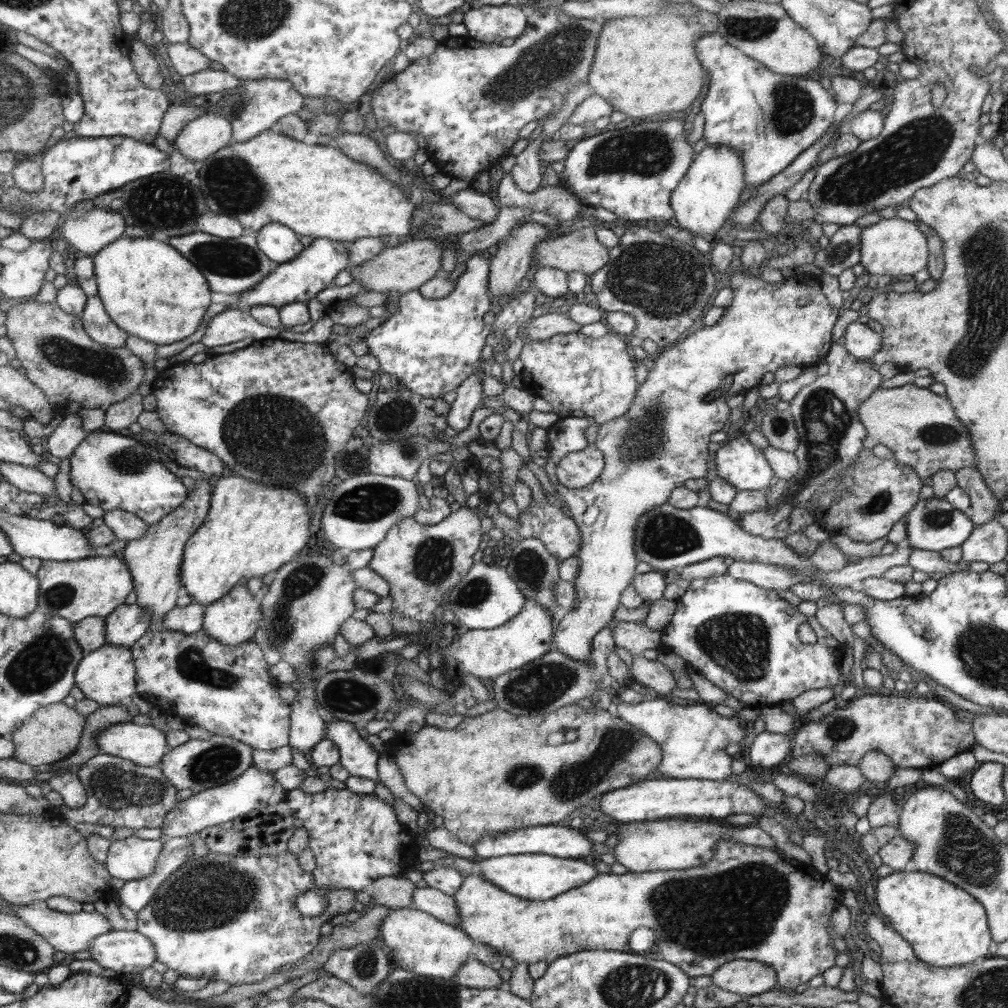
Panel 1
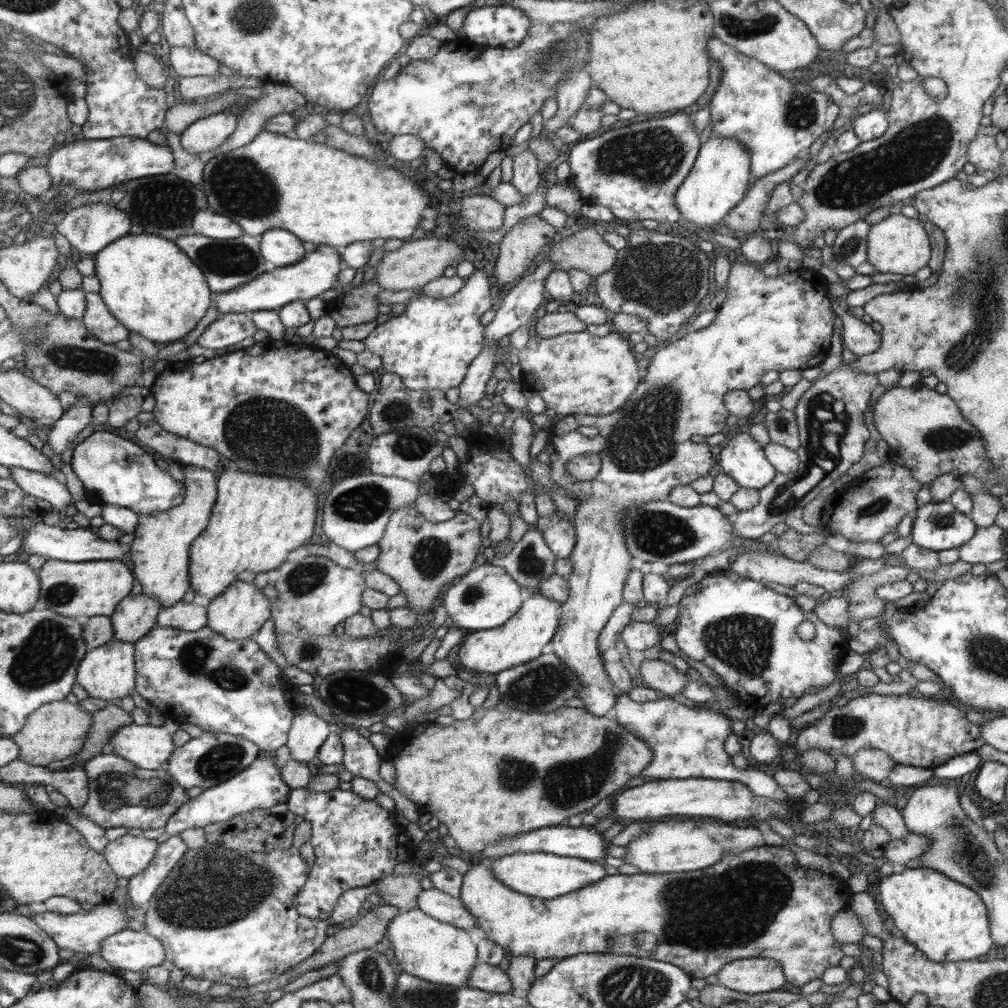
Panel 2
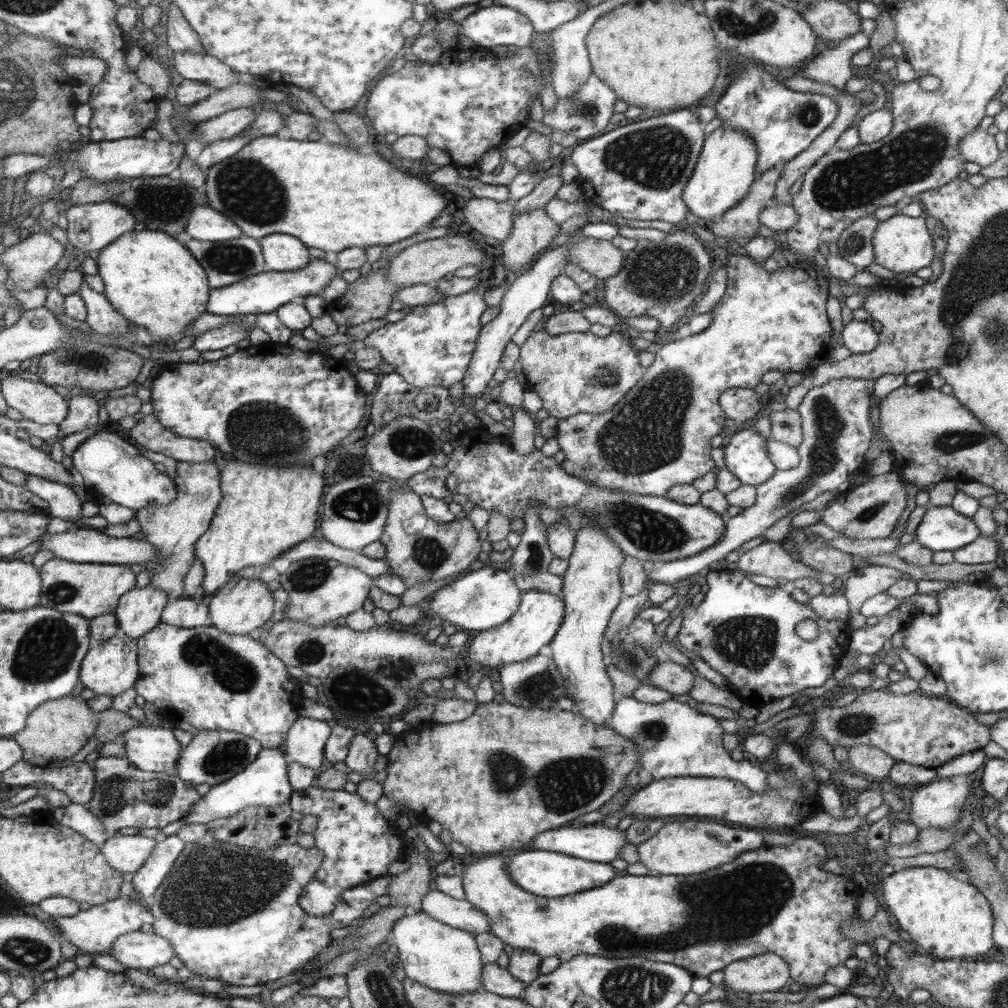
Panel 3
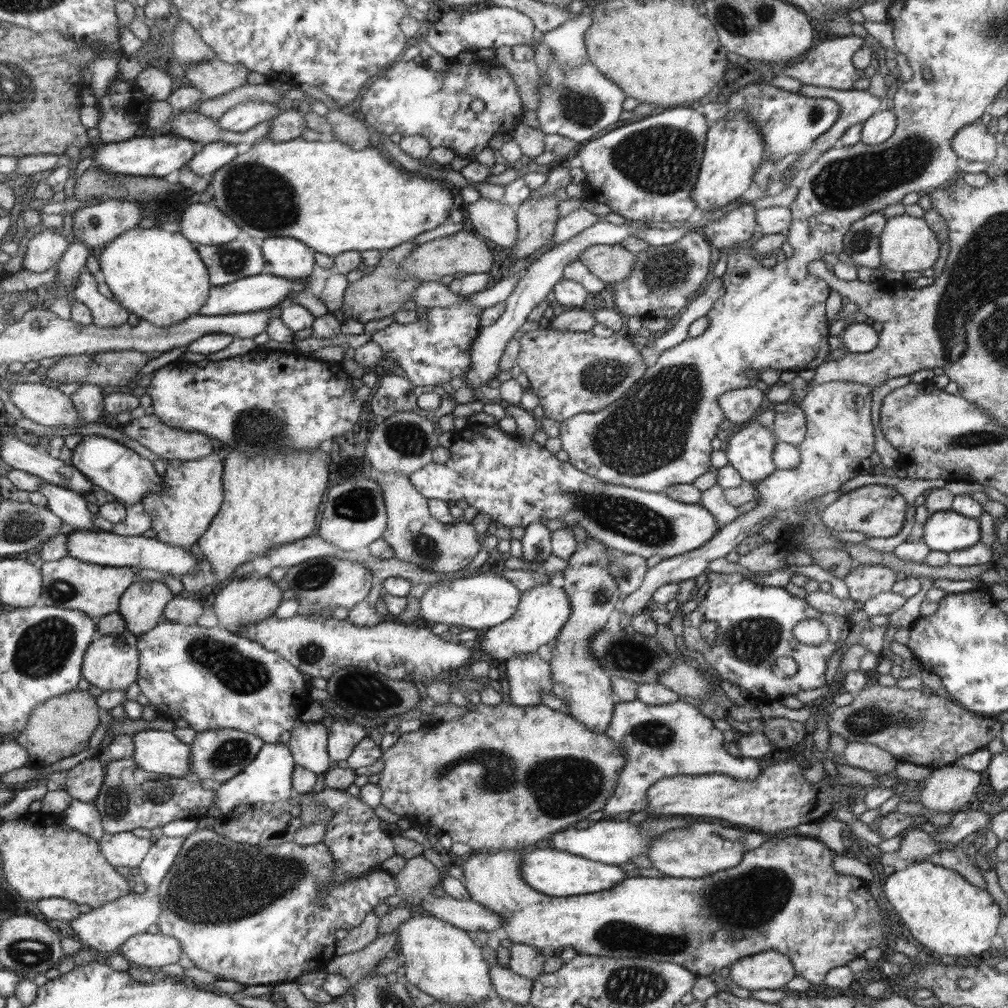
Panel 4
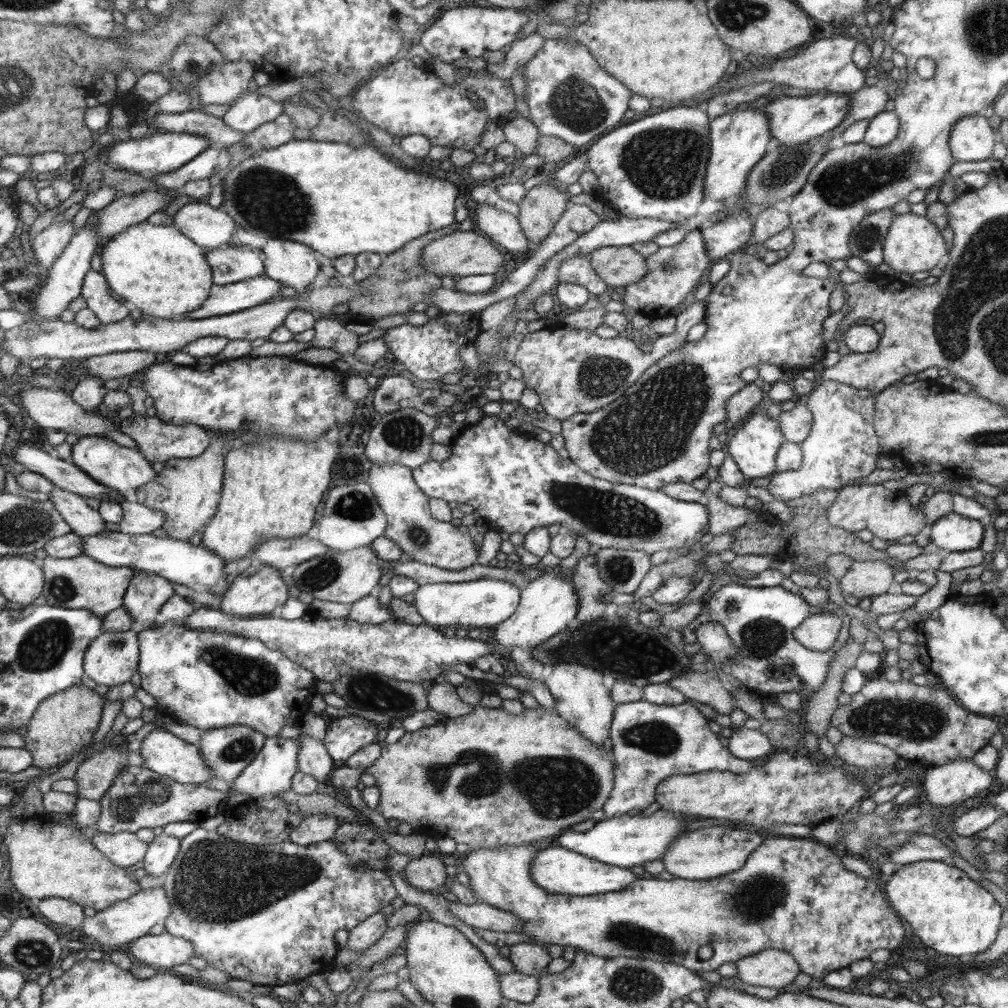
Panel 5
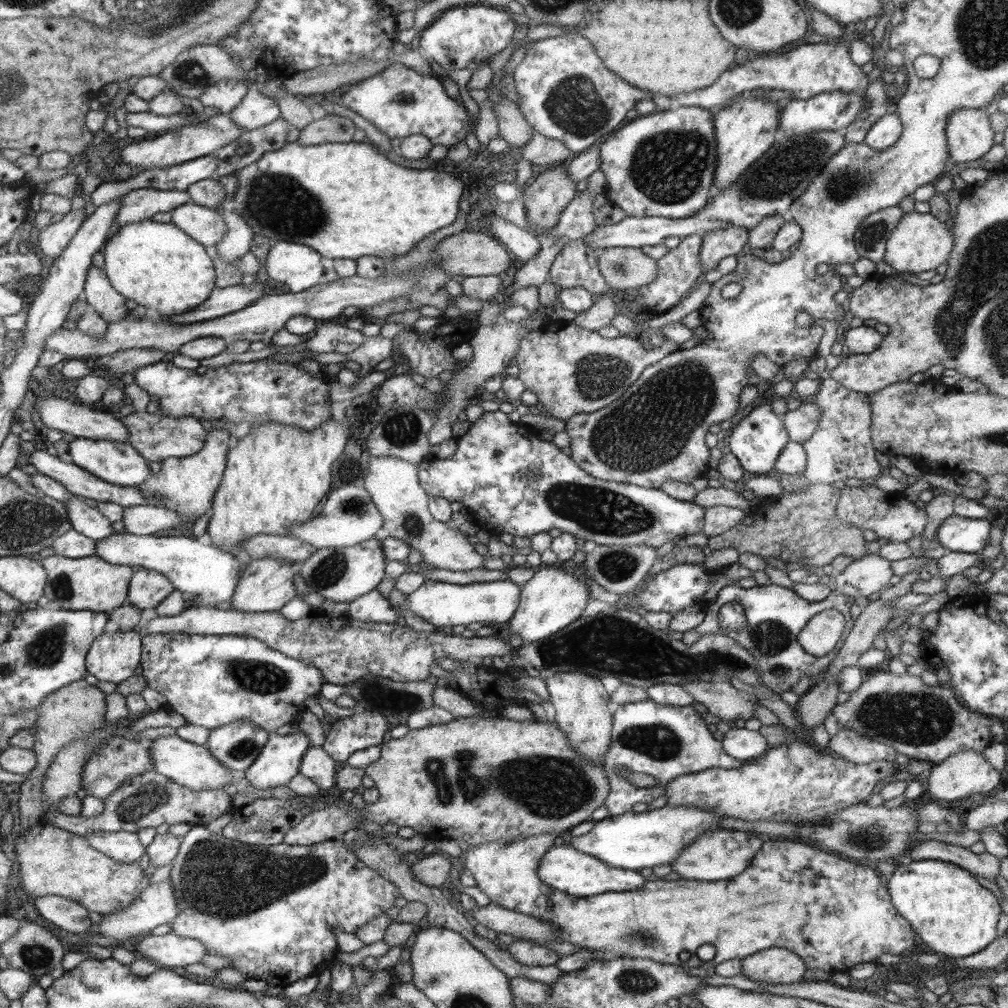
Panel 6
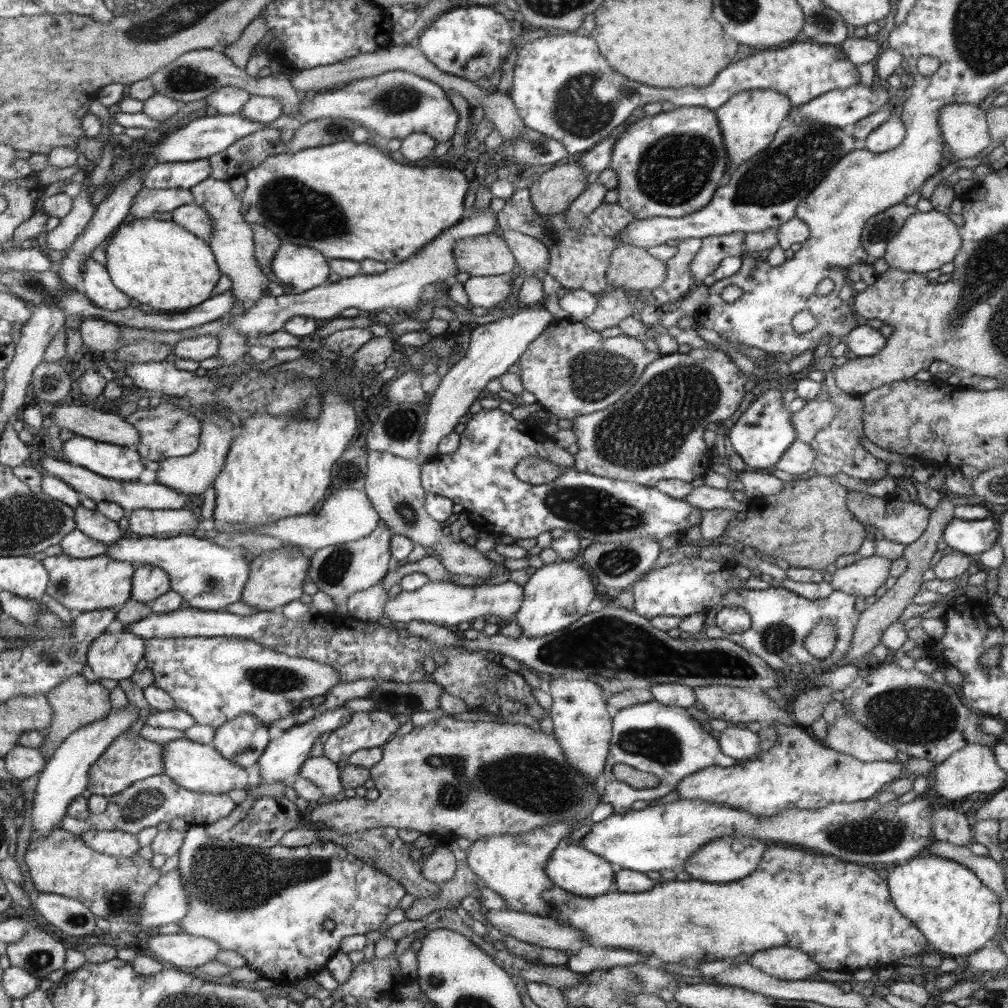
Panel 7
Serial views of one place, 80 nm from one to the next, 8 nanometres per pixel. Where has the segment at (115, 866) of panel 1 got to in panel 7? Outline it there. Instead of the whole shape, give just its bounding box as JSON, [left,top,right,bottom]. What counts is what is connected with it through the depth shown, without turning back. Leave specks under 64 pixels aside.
[81,829,140,858]

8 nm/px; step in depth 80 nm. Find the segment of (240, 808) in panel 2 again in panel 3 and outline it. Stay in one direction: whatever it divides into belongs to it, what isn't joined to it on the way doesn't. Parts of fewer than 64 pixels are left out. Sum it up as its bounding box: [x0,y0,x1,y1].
[182,748,295,825]

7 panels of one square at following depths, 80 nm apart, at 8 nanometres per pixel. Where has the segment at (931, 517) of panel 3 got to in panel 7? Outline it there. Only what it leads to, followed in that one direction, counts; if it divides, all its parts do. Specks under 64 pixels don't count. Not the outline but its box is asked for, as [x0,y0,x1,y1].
[942,517,999,557]

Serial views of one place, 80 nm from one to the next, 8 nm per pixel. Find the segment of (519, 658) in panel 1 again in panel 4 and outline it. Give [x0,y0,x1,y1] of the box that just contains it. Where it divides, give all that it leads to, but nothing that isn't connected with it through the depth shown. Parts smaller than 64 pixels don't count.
[478,582,571,665]

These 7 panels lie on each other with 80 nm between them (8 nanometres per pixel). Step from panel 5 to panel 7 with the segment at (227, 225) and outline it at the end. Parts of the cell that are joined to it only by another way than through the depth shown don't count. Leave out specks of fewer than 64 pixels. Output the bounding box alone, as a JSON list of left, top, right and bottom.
[172,203,213,242]

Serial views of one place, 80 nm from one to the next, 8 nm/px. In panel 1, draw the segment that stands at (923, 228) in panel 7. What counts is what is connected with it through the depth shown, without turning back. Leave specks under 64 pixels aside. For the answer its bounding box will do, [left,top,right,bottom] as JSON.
[859,217,930,277]

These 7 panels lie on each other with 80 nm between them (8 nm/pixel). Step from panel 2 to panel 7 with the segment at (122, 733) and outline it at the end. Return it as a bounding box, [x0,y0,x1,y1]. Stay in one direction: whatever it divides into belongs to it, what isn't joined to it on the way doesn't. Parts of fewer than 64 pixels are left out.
[163,737,250,794]

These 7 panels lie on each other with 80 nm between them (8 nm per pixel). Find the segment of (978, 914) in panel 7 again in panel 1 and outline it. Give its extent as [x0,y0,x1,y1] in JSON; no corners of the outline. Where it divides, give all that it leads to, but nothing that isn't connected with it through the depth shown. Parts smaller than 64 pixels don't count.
[876,872,993,968]

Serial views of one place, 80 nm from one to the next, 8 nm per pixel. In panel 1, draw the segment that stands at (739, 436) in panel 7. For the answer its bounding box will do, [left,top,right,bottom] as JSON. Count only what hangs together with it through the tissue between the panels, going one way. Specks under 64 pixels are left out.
[716,434,775,491]

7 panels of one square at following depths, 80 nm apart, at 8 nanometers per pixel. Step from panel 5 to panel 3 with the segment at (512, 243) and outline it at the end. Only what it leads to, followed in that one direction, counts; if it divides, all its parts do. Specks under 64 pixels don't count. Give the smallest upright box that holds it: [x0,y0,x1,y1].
[462,197,514,243]

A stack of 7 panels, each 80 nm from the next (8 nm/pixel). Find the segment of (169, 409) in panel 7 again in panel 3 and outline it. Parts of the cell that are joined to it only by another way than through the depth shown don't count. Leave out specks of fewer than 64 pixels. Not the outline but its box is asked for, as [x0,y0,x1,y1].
[128,413,216,463]

